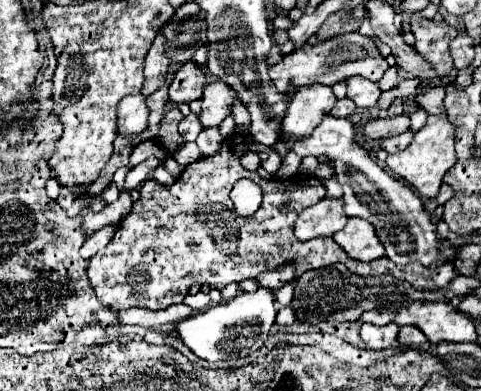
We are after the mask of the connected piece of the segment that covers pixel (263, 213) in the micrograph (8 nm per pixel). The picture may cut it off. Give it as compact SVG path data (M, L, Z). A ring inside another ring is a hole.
M235 133L233 137L227 137L221 145L221 149L209 157L197 159L185 167L185 171L177 177L177 181L171 187L165 187L157 183L155 179L143 181L139 189L139 199L133 203L133 209L129 215L117 225L117 231L113 239L107 243L103 251L91 257L87 265L87 277L91 281L91 287L97 293L97 299L113 309L113 311L125 311L131 307L147 307L147 309L165 309L171 303L179 303L187 297L187 291L193 283L207 283L211 289L223 289L227 283L241 283L245 279L257 277L263 271L271 271L287 261L295 261L297 277L309 269L321 269L331 263L343 263L351 273L359 275L393 275L403 281L409 281L415 289L441 289L451 279L459 275L453 263L445 263L439 269L423 269L419 263L411 265L395 265L387 257L379 257L375 261L357 261L347 257L341 245L335 245L333 237L315 237L309 241L299 241L295 237L295 219L299 211L303 211L309 205L319 203L325 197L325 187L315 175L293 175L291 179L261 179L257 173L251 173L243 169L241 157L249 151L247 149L247 137L243 133ZM241 177L249 177L263 189L263 203L251 217L241 217L229 199L229 193L233 189L233 183Z

